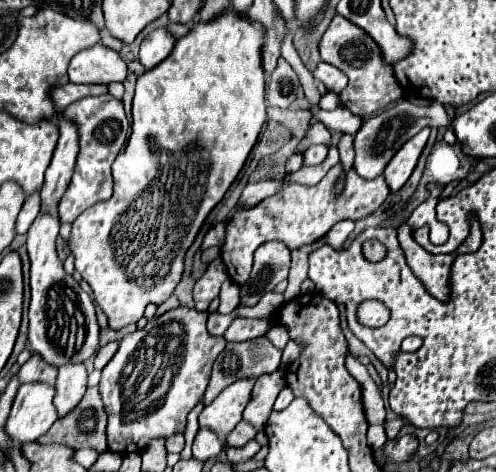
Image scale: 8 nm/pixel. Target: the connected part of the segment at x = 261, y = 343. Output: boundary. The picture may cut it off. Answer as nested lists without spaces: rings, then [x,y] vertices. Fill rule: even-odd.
[[[257,337],[243,343],[227,343],[221,355],[215,359],[211,381],[203,395],[203,405],[209,405],[219,391],[239,379],[261,377],[277,371],[279,363],[281,351],[273,347],[267,337]]]

